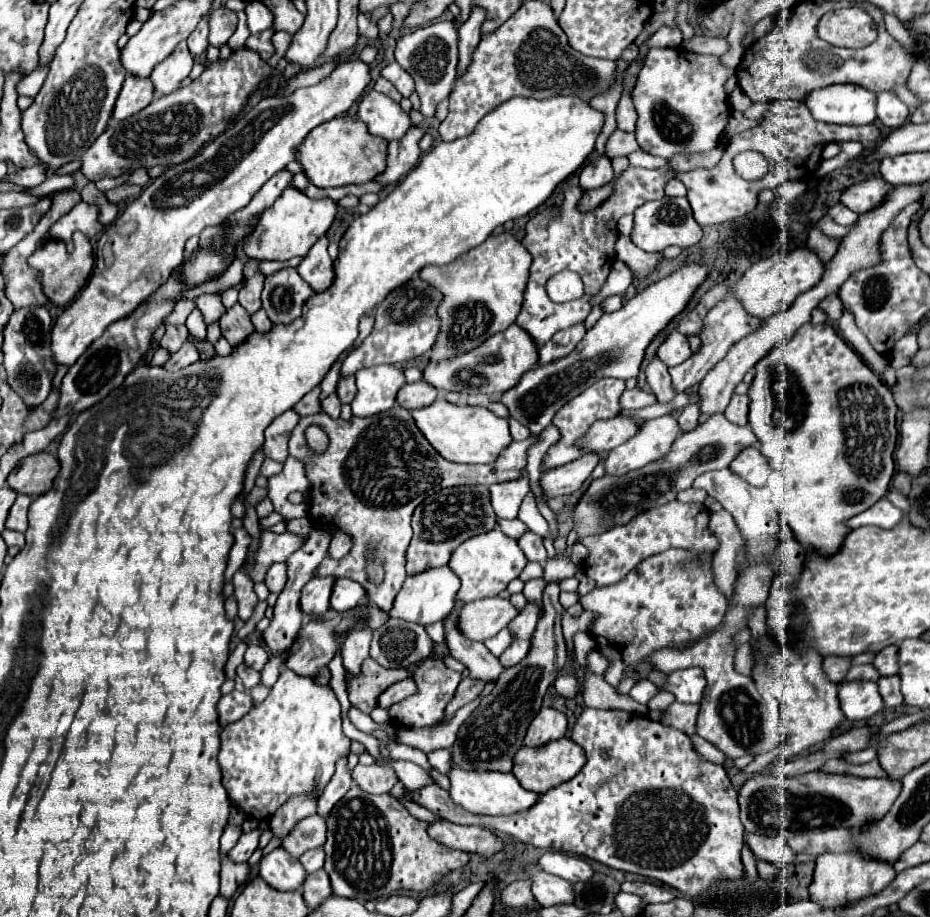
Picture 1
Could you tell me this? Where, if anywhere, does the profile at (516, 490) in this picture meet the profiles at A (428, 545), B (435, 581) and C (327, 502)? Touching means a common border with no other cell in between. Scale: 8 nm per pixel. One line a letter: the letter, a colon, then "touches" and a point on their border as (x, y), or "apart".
A: touches (491, 503)
B: apart
C: touches (507, 480)

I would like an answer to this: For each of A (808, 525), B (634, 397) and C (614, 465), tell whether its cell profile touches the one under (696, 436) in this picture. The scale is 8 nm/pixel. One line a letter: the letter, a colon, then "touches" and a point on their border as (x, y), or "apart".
A: touches (753, 432)
B: apart
C: touches (648, 462)

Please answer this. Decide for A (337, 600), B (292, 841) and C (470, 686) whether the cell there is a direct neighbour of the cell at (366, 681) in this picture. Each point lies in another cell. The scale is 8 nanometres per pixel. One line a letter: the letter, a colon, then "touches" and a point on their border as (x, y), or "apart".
A: apart
B: apart
C: apart

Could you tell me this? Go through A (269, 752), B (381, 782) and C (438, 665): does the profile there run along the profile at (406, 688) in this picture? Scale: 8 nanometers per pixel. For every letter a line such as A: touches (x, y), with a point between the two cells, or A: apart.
A: apart
B: apart
C: touches (406, 696)

